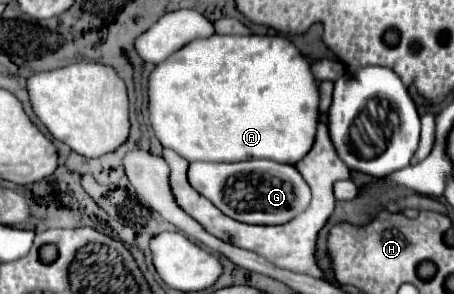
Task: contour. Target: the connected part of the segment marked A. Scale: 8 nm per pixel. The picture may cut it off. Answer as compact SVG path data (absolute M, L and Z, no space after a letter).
M213 34L209 38L191 40L179 52L171 54L165 62L157 64L149 76L149 122L153 128L155 138L161 142L163 148L175 150L189 162L207 160L207 162L241 162L241 160L275 160L281 164L297 164L309 150L315 138L317 128L317 114L319 114L319 86L311 74L307 60L301 52L287 40L285 36L219 36Z

